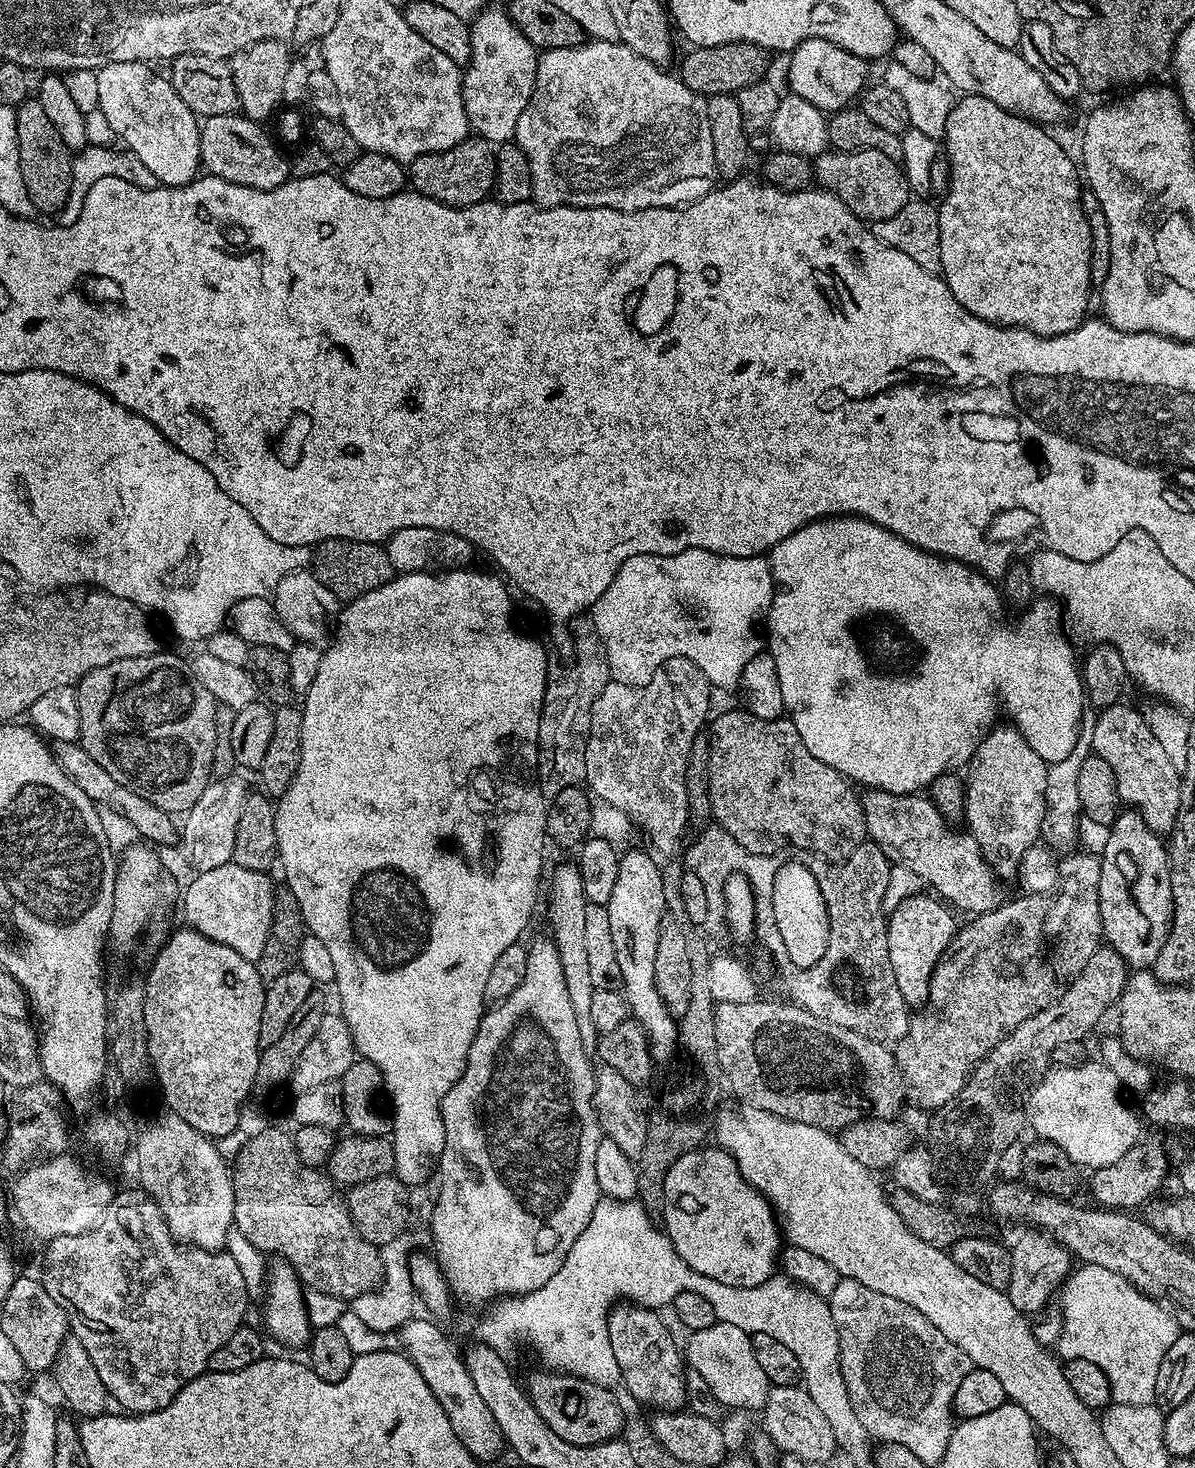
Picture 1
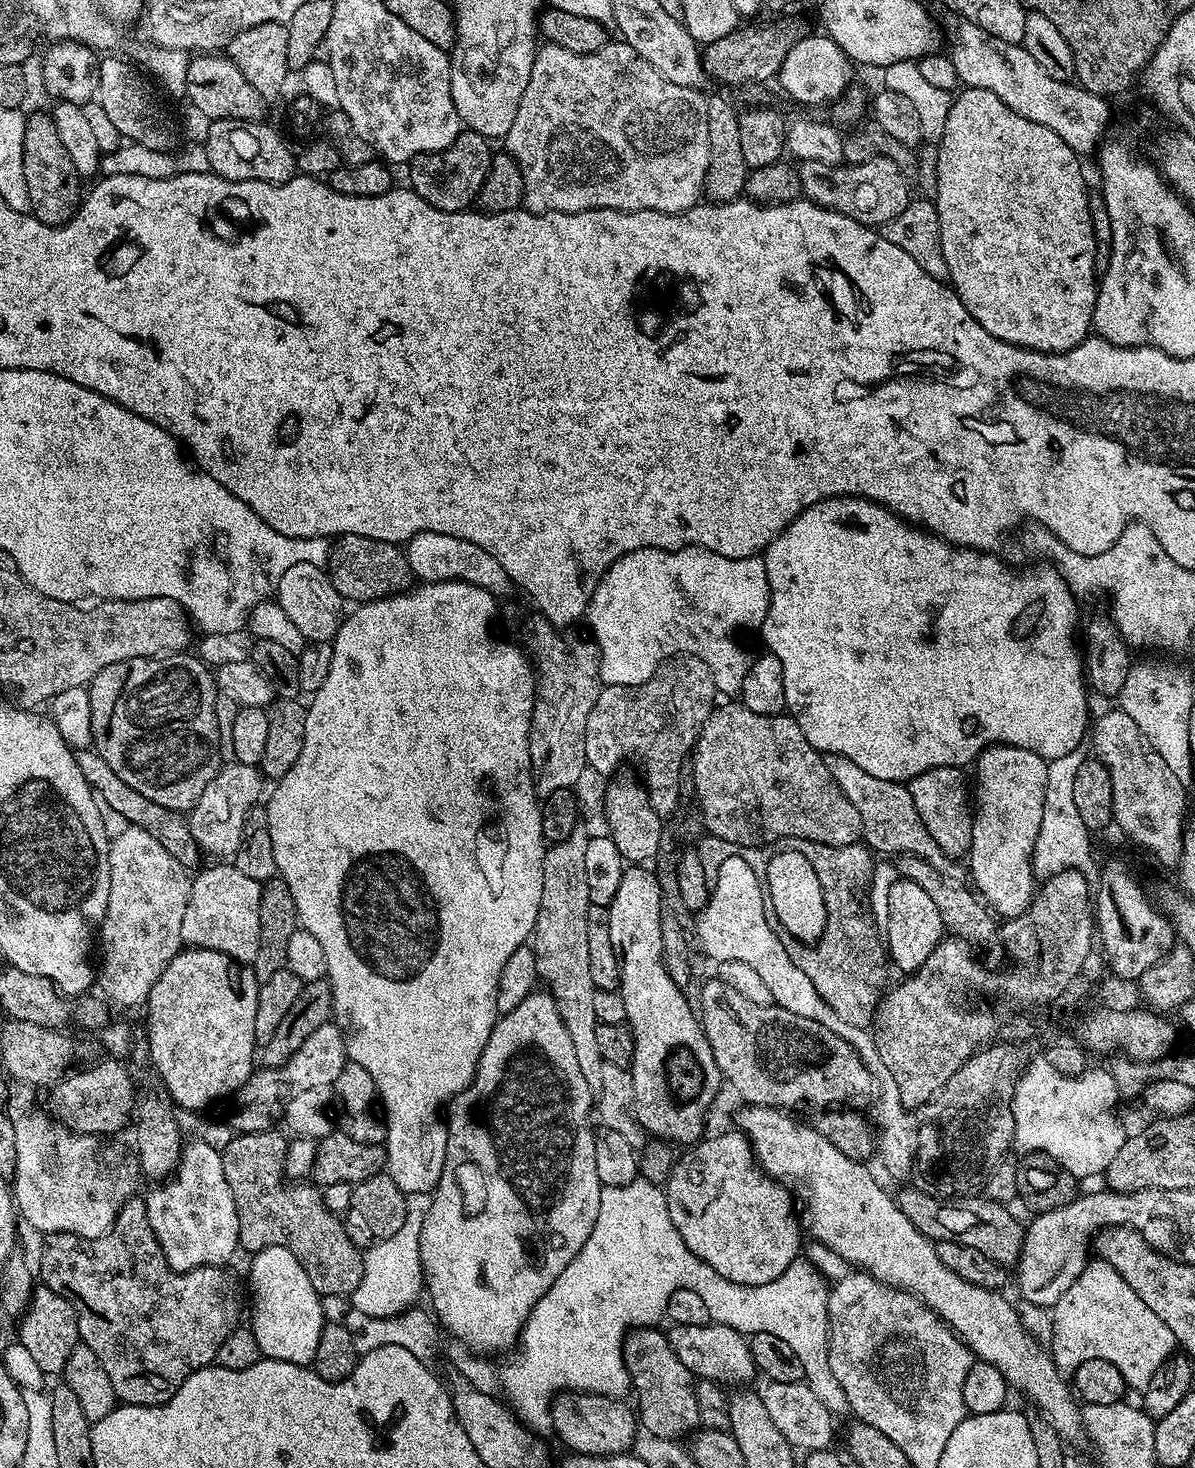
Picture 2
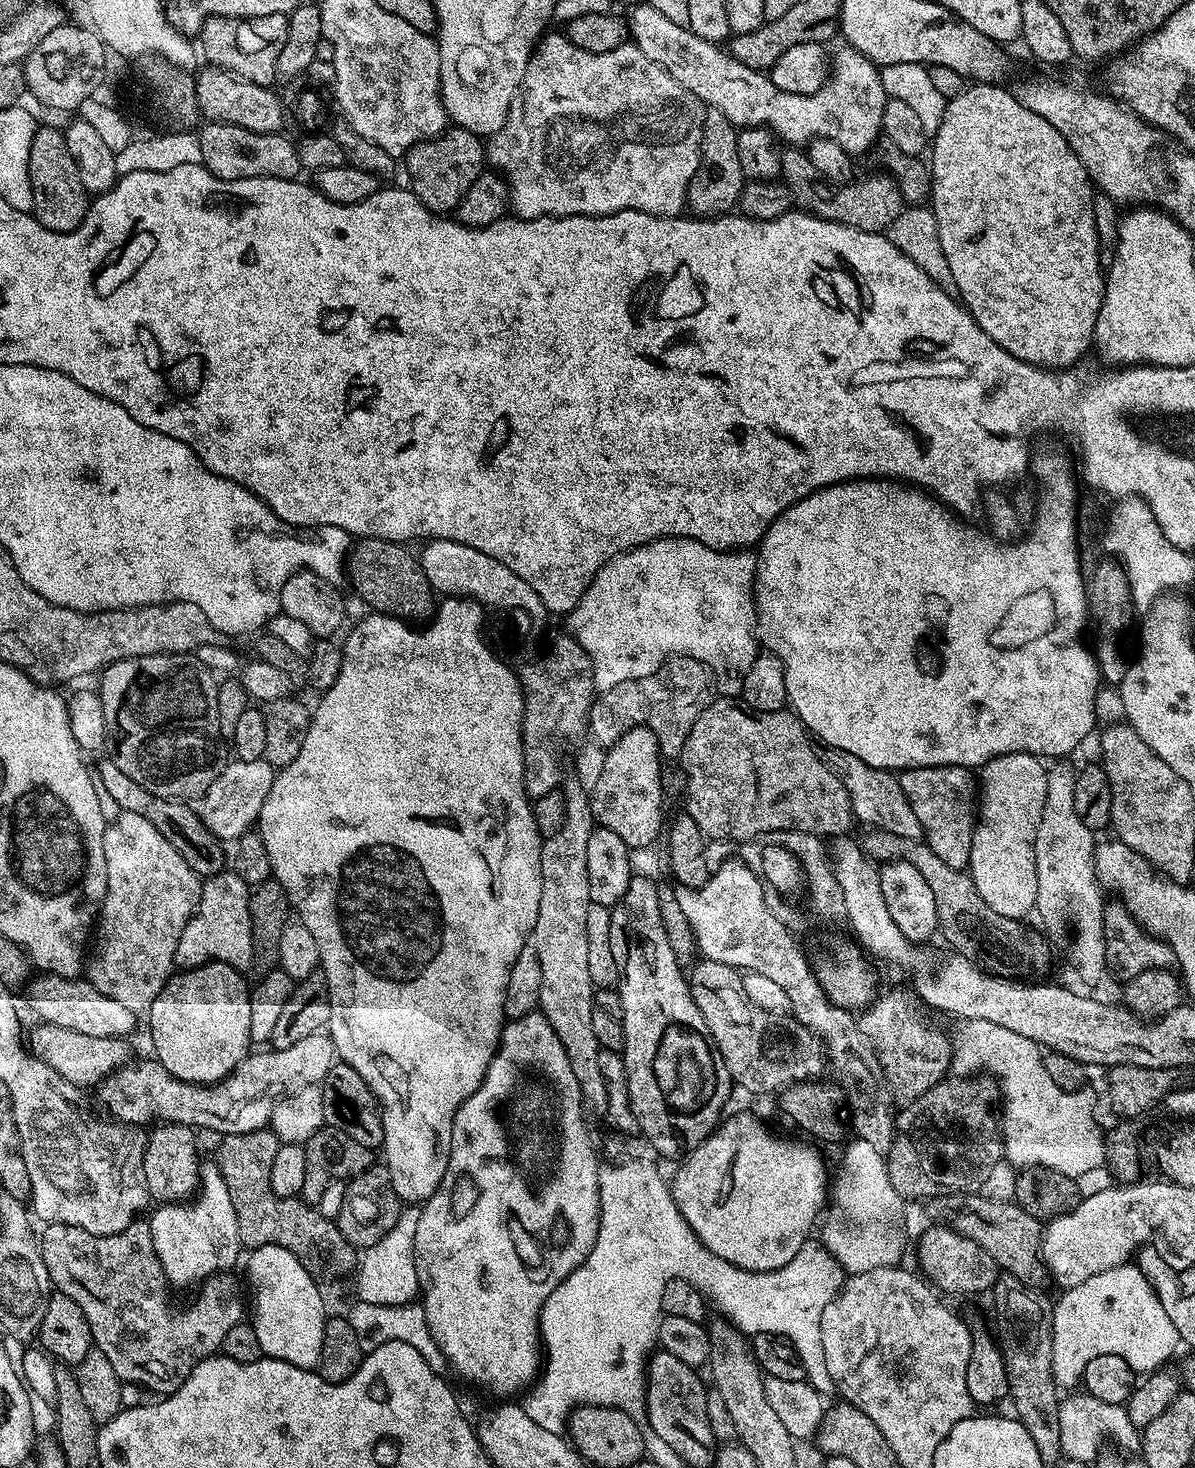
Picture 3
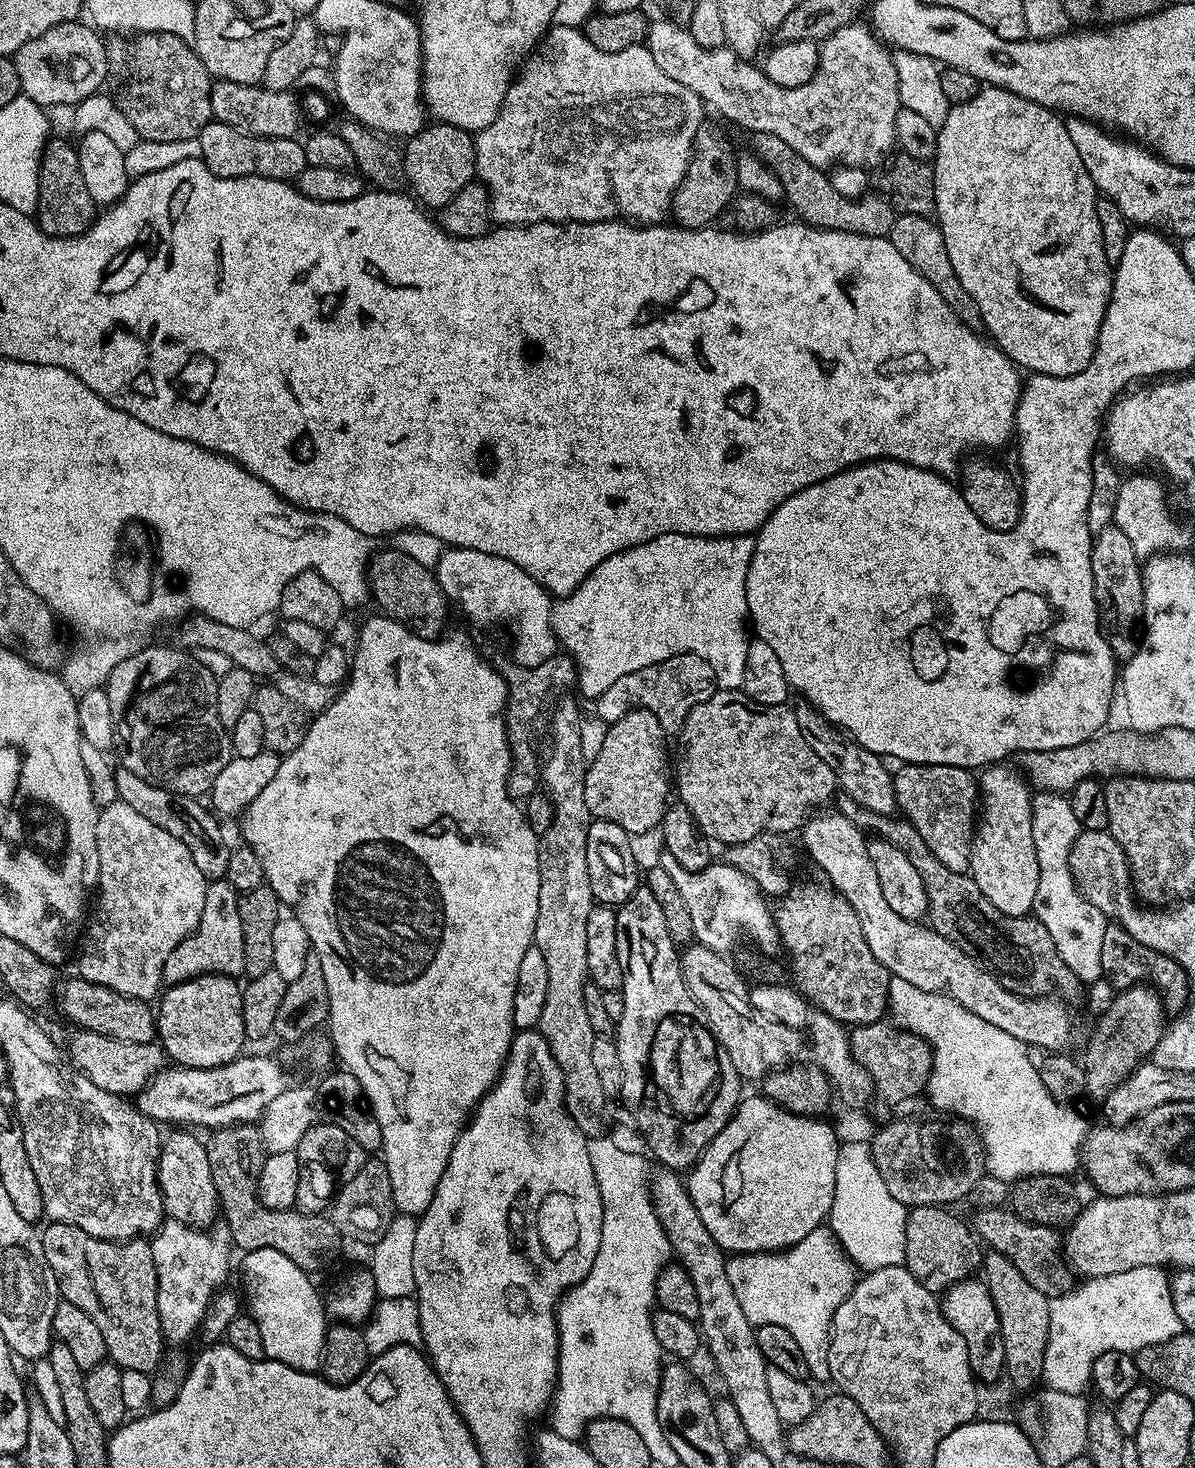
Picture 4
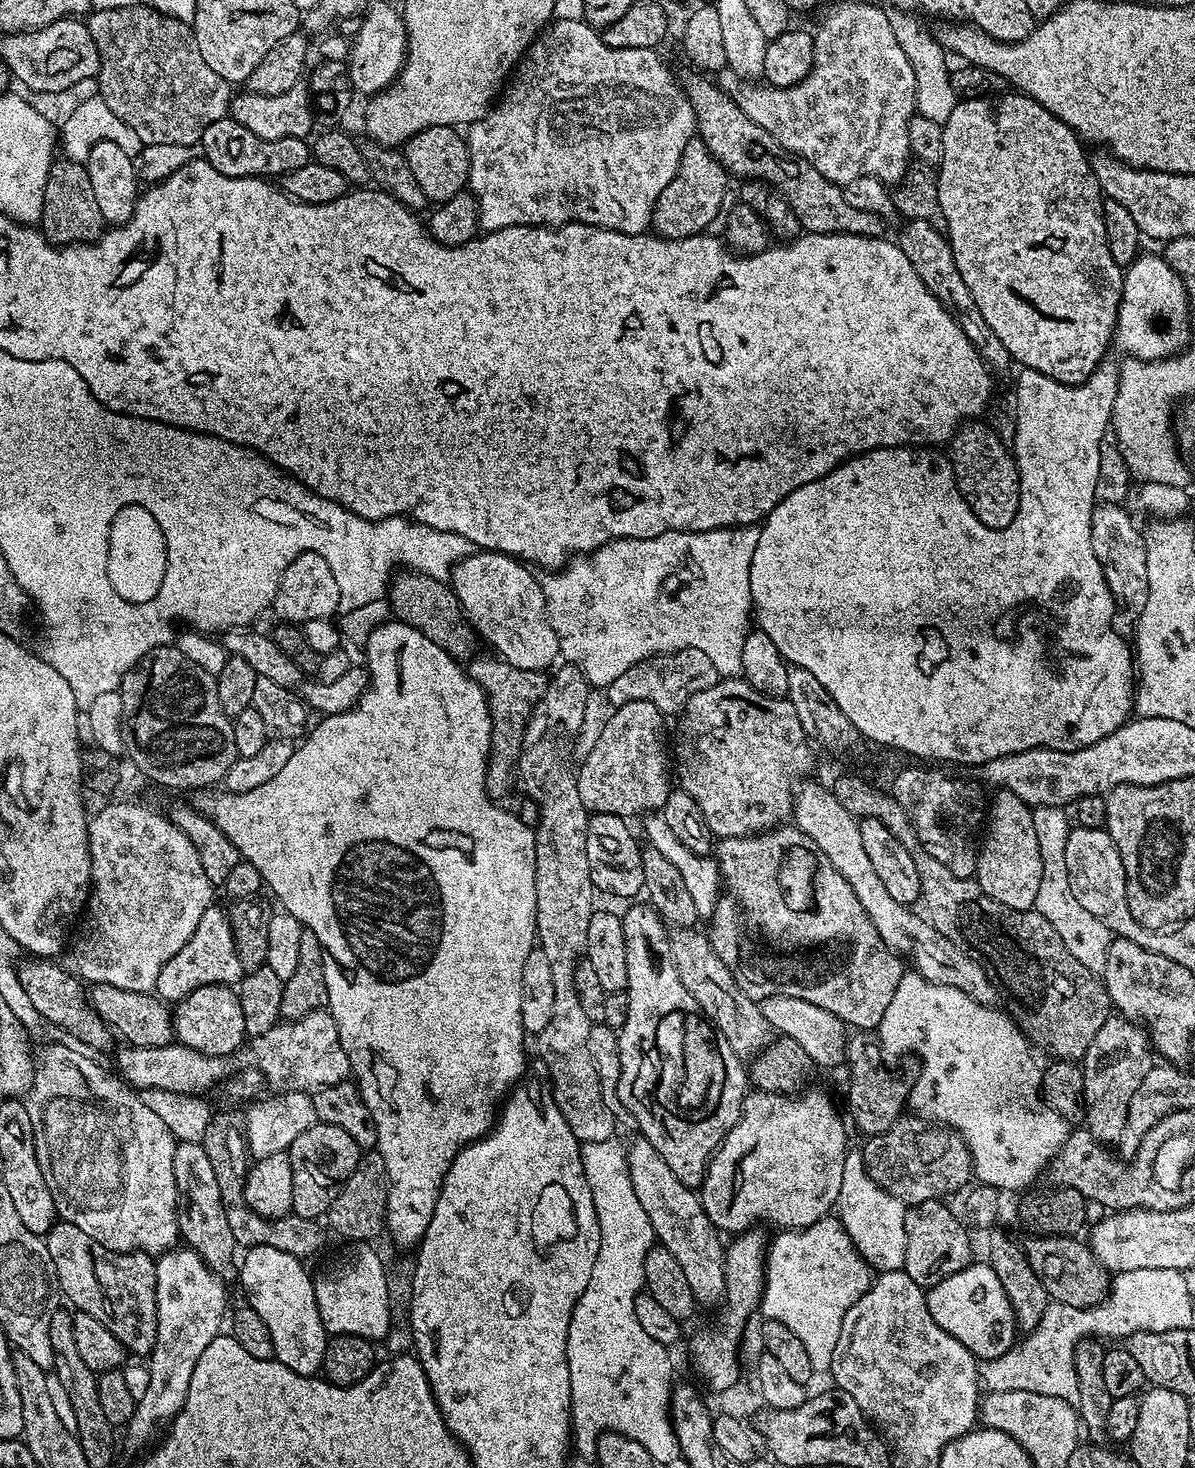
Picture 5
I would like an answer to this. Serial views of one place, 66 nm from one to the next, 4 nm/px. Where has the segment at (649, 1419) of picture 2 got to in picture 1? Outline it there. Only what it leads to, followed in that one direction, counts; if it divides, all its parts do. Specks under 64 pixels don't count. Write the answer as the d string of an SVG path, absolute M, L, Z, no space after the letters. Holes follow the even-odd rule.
M620 1302L608 1313L608 1333L610 1346L614 1350L614 1358L618 1358L620 1384L640 1404L645 1404L651 1410L674 1412L686 1405L686 1361L681 1349L676 1348L676 1340L668 1329L666 1321L655 1308L643 1308L641 1304Z

